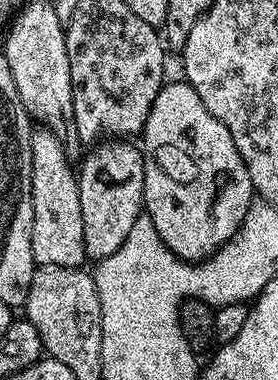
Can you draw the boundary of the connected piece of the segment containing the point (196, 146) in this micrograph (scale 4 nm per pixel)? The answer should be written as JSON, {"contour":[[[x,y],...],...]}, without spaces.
{"contour":[[[179,80],[179,82],[167,81],[163,85],[162,91],[158,93],[156,100],[150,106],[150,111],[146,117],[146,127],[140,135],[140,145],[142,148],[142,159],[144,160],[144,196],[142,197],[144,214],[145,217],[152,220],[152,224],[156,228],[160,240],[164,240],[164,244],[168,249],[178,258],[196,260],[201,256],[207,255],[209,252],[217,250],[222,243],[227,242],[240,228],[240,224],[248,212],[250,203],[255,201],[256,191],[252,180],[248,176],[248,168],[244,164],[244,160],[240,156],[240,152],[236,148],[232,136],[228,132],[228,128],[224,128],[224,124],[220,124],[220,120],[216,120],[216,116],[212,116],[212,112],[208,112],[208,108],[204,108],[200,96],[189,82],[185,80]]]}

